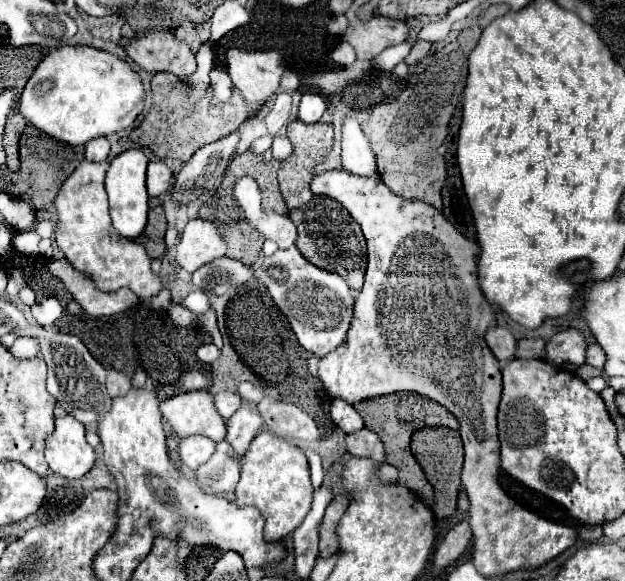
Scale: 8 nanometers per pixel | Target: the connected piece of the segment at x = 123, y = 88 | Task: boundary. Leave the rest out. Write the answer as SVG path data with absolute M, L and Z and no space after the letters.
M62 46L50 52L36 66L34 74L22 90L18 110L26 118L26 122L34 124L48 136L72 146L80 146L88 144L92 138L108 136L132 126L138 114L144 110L144 86L132 66L116 54L92 46Z

